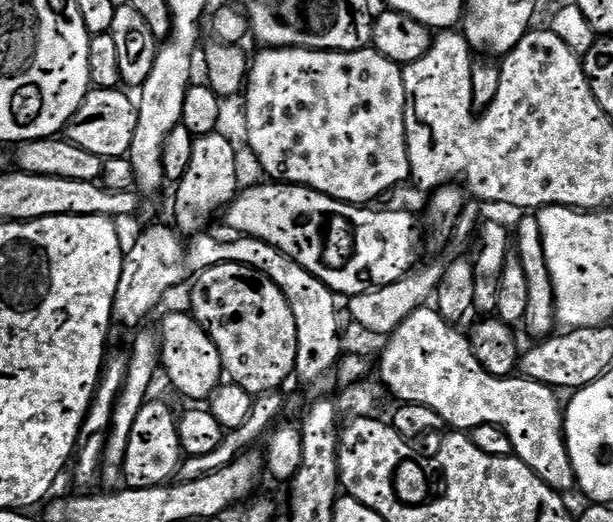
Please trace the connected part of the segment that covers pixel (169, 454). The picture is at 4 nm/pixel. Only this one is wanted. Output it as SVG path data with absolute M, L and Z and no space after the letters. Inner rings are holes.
M149 399L138 411L138 418L130 432L122 467L123 483L129 488L153 488L159 484L167 484L175 477L181 459L177 413L172 413L160 400Z

